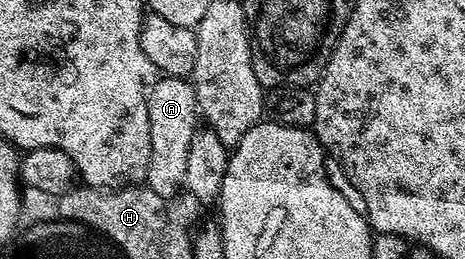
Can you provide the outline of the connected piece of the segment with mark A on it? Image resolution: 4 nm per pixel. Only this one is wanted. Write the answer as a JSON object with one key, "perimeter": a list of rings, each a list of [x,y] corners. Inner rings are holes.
{"perimeter":[[[177,75],[160,77],[149,93],[147,104],[151,156],[146,186],[163,200],[170,201],[184,190],[185,165],[189,165],[189,145],[193,145],[193,137],[201,123],[195,84]]]}

